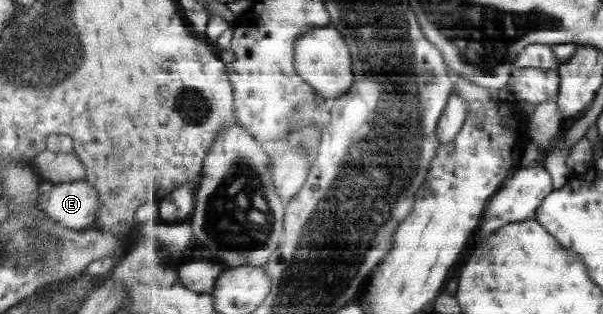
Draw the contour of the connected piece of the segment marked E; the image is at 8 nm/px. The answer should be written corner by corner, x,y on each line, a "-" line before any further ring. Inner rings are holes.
86,179
53,185
37,199
47,217
69,229
85,230
95,224
98,193

